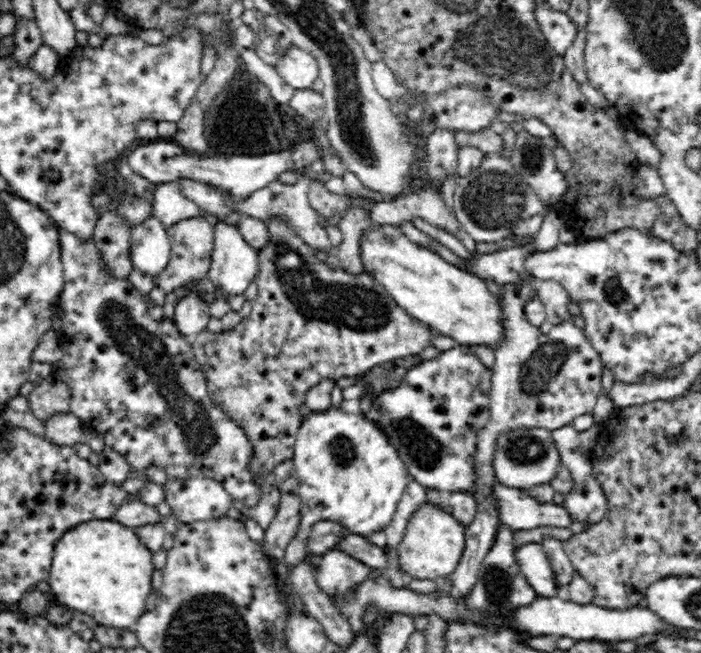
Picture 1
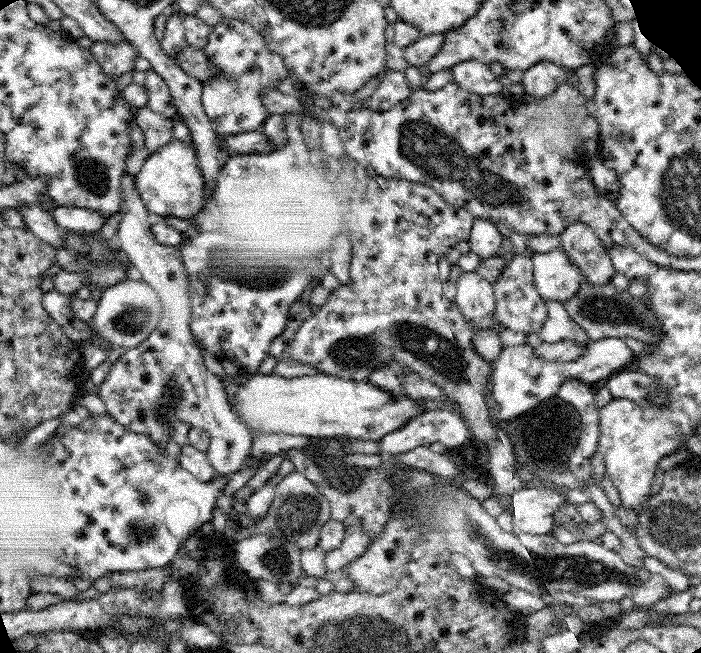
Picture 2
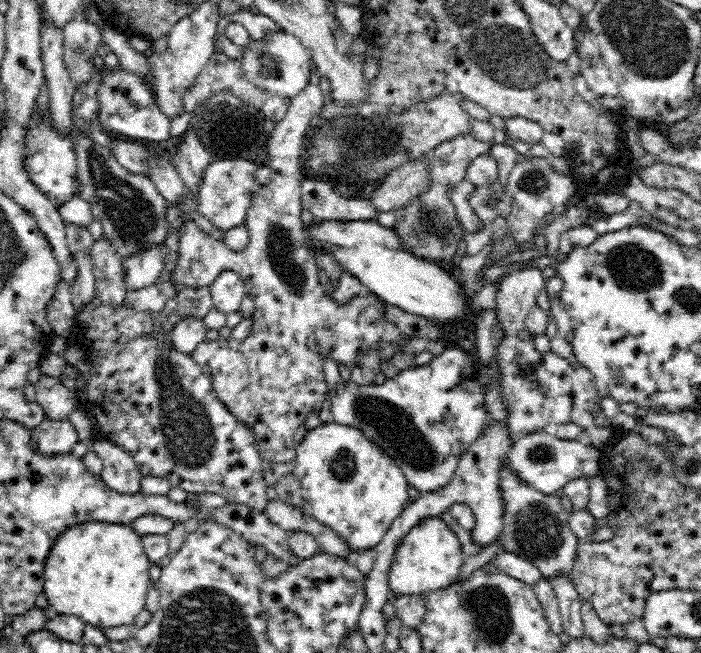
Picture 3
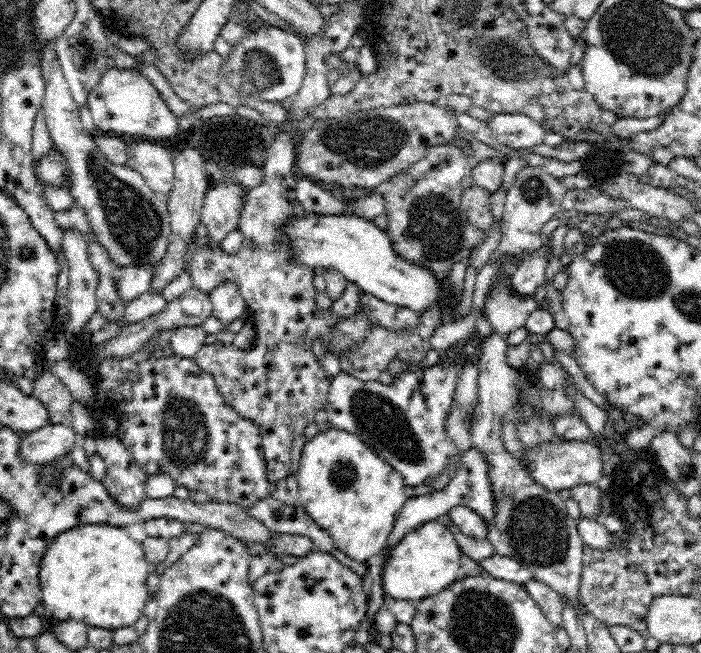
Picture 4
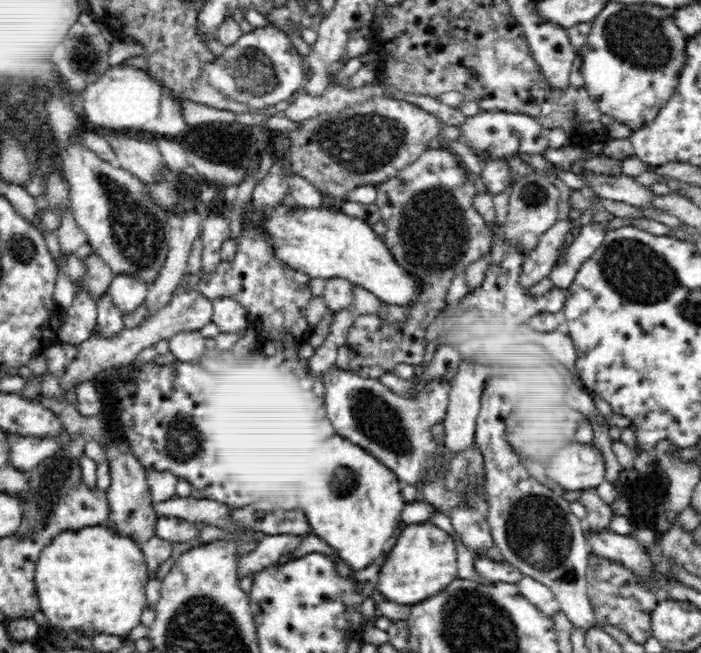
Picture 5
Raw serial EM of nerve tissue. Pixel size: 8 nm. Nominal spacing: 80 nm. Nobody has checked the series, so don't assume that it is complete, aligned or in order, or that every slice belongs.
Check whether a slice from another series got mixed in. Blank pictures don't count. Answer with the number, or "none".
none

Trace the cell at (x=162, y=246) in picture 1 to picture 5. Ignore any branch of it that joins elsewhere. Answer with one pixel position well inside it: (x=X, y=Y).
(x=128, y=293)

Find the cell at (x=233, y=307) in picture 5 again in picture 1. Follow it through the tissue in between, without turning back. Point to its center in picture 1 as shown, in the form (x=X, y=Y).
(x=234, y=263)

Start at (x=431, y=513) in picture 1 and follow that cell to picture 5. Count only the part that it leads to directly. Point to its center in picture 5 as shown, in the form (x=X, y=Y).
(x=425, y=561)

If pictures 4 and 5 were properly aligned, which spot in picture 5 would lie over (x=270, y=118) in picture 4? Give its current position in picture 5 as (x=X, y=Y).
(x=270, y=118)

